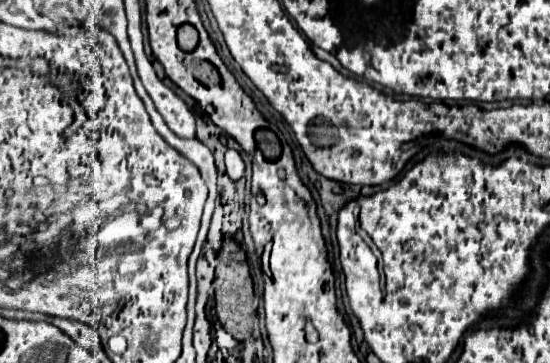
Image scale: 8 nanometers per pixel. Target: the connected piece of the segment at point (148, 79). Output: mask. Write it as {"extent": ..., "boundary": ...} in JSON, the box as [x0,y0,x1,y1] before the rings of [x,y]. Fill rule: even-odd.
{"extent":[136,61,196,139],"boundary":[[[138,61],[136,69],[138,69],[138,77],[140,77],[144,89],[148,91],[148,95],[154,101],[156,111],[160,111],[164,121],[168,121],[168,127],[176,135],[180,135],[184,139],[194,137],[194,133],[196,133],[196,117],[194,117],[194,113],[186,107],[186,103],[172,89],[168,89],[156,77],[156,71],[154,71],[152,63],[146,61],[146,65],[144,65],[144,61],[142,63]]]}

